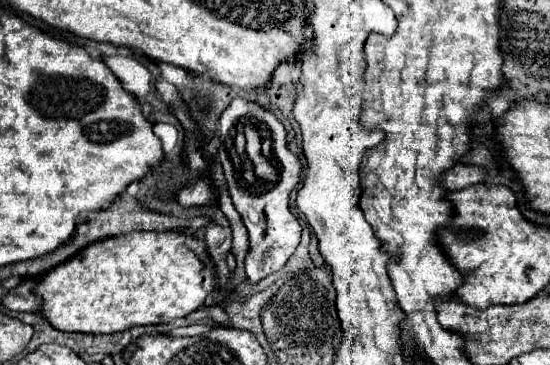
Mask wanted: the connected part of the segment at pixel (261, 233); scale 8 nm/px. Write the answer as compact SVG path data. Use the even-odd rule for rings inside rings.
M233 99L231 105L221 113L219 139L221 139L221 147L217 157L227 179L227 189L235 203L235 209L241 213L241 219L249 231L249 251L245 257L245 273L255 283L279 271L299 245L301 225L289 211L289 193L301 181L301 163L287 149L287 133L281 121L261 105L249 103L245 99Z

